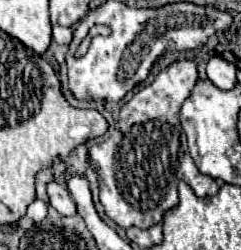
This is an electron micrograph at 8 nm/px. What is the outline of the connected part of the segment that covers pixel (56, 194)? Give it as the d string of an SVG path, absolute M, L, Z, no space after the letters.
M52 181L48 185L48 197L50 197L50 205L60 211L62 215L74 215L76 213L76 205L70 197L70 193L66 191L66 187L62 187L60 183Z

